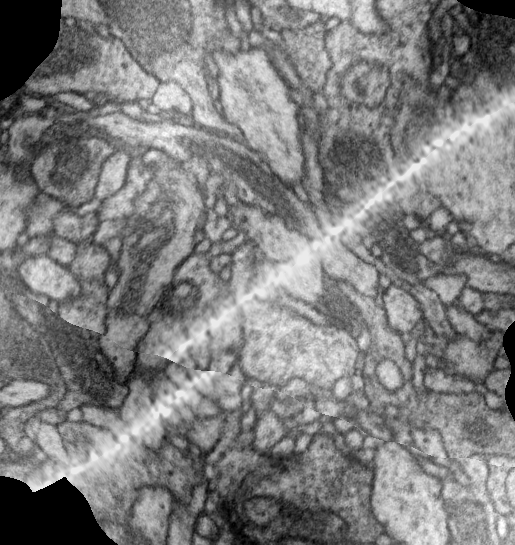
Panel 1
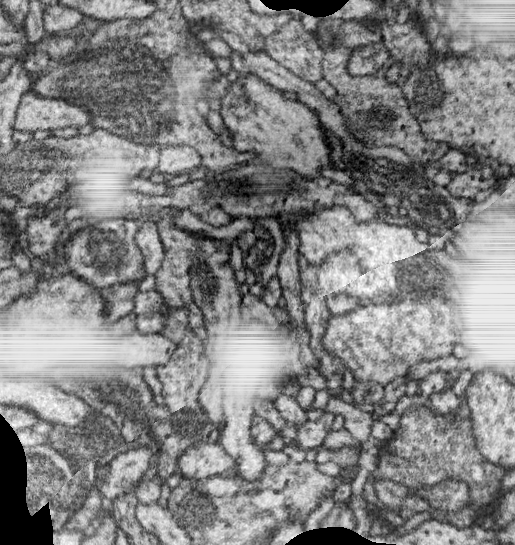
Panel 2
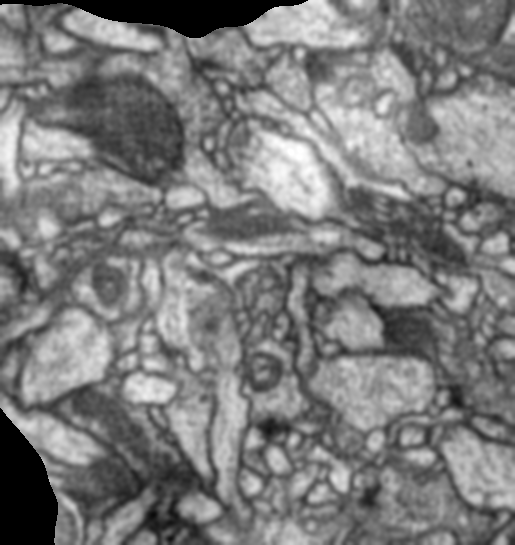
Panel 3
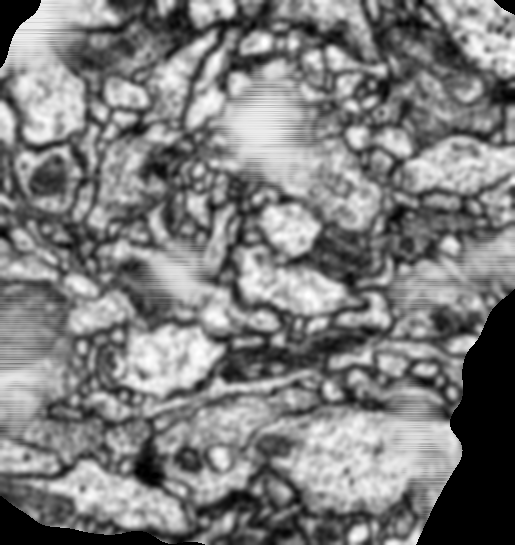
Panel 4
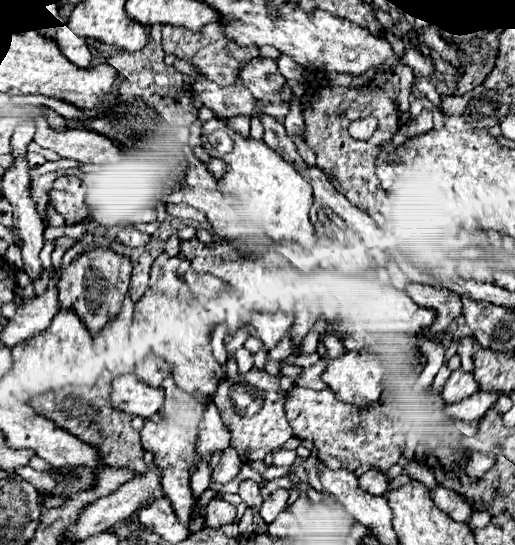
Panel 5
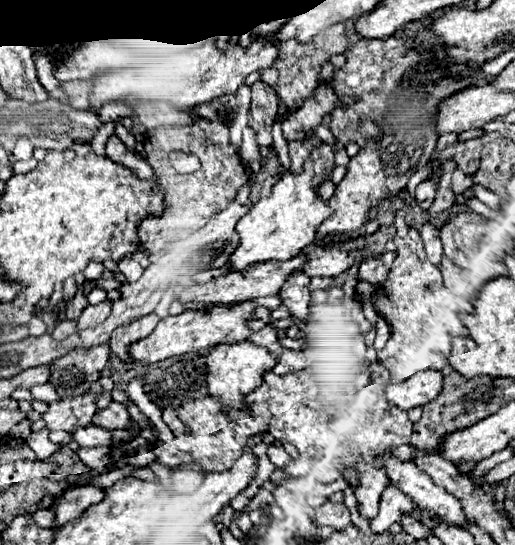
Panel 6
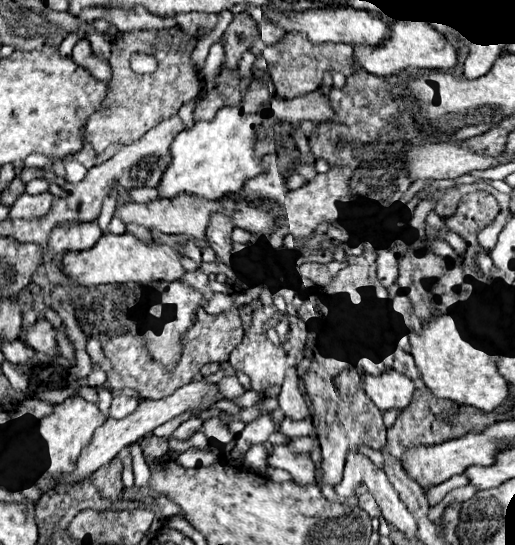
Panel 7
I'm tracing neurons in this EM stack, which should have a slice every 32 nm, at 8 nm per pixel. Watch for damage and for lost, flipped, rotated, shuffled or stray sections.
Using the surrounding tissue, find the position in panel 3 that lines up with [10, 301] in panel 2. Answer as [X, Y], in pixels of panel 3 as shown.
[21, 334]

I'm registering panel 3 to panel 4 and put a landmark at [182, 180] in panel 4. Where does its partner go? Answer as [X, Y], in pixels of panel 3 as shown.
[244, 318]

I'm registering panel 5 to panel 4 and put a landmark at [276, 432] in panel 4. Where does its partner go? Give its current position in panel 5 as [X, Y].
[387, 172]

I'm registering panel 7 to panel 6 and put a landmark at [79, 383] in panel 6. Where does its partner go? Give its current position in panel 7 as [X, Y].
[9, 283]

